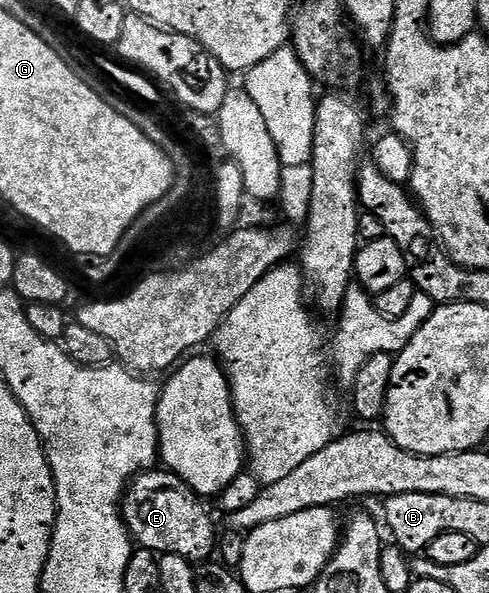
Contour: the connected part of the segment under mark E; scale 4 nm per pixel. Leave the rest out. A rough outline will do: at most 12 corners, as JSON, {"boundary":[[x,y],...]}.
{"boundary":[[167,469],[137,475],[122,514],[133,542],[209,562],[218,530]]}

